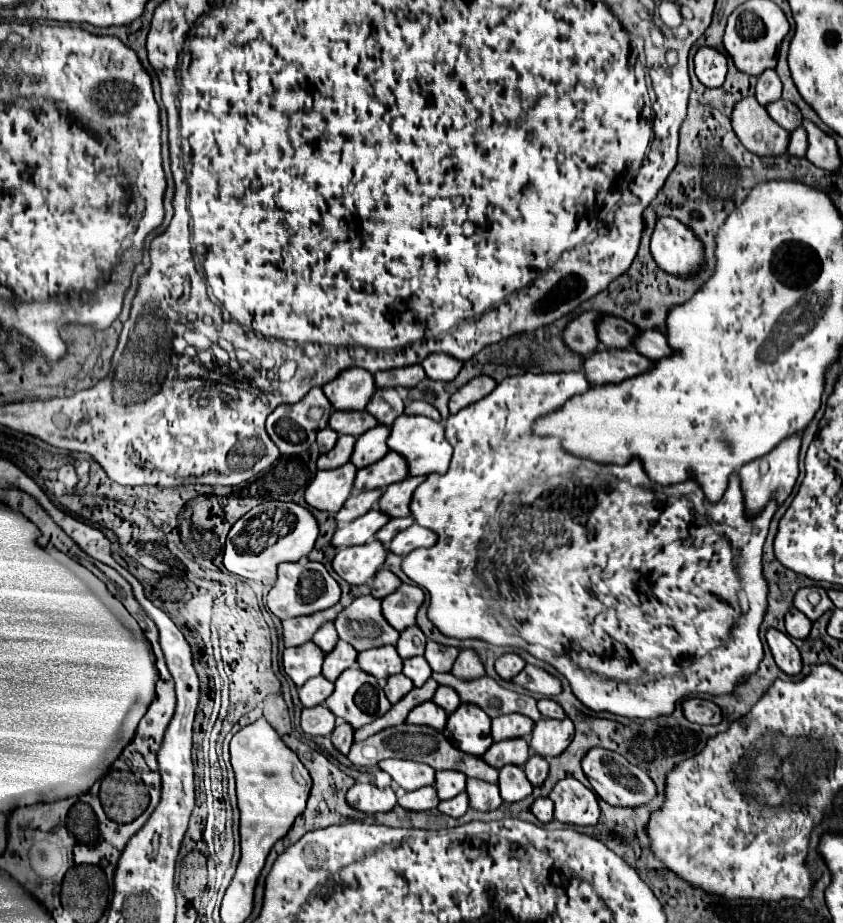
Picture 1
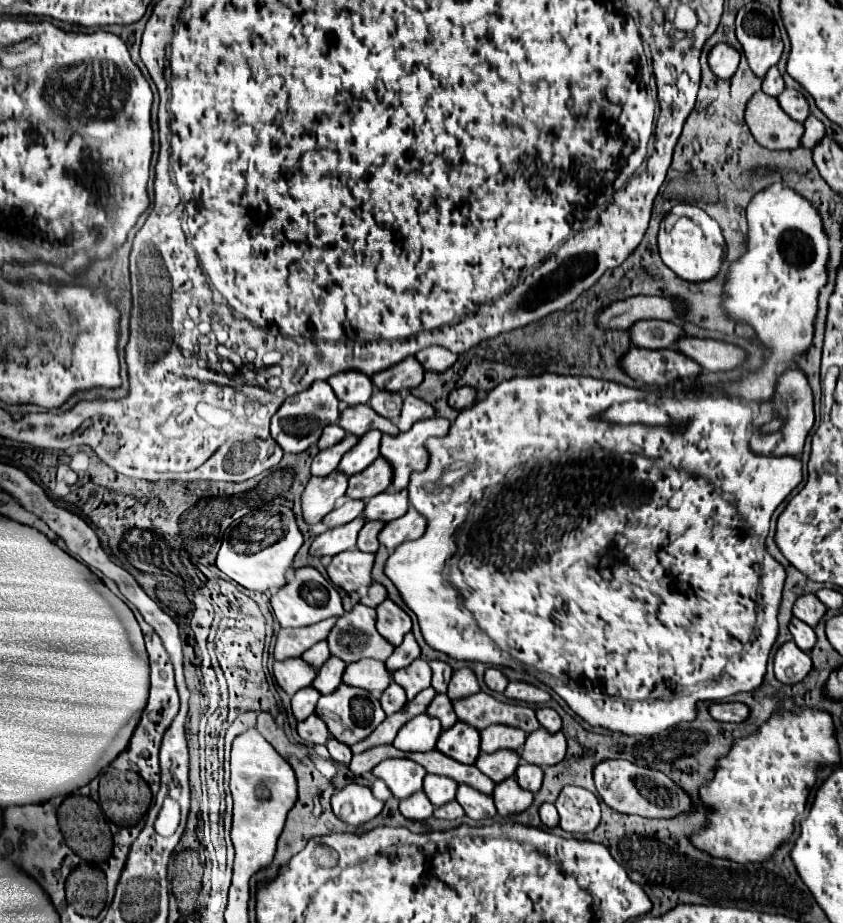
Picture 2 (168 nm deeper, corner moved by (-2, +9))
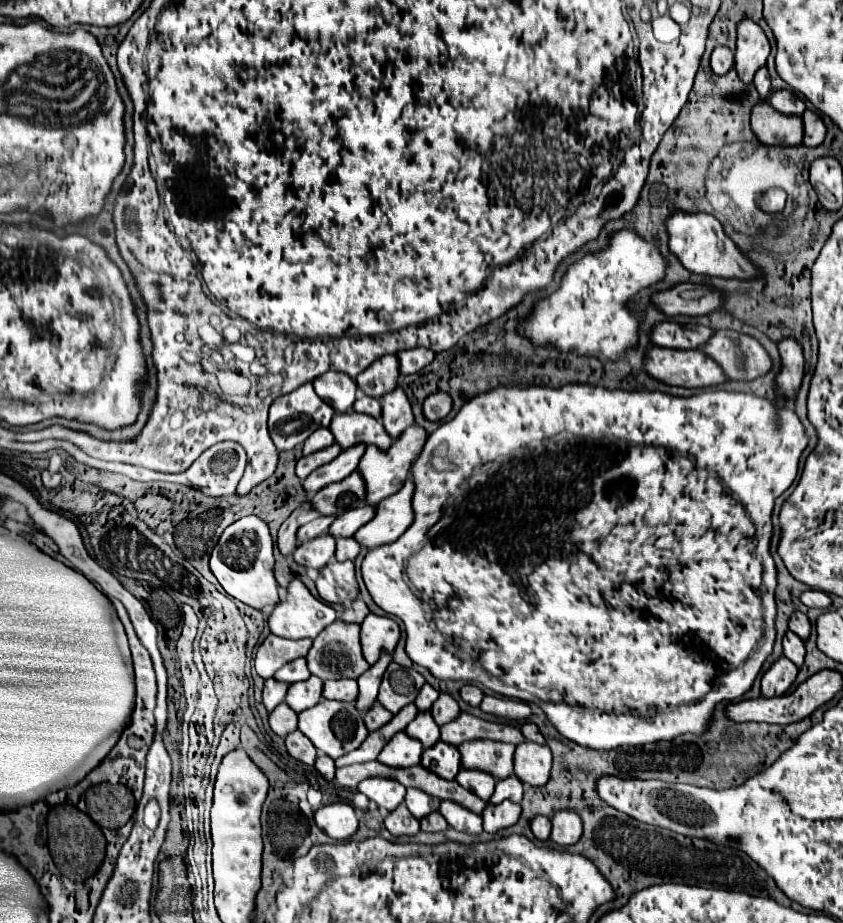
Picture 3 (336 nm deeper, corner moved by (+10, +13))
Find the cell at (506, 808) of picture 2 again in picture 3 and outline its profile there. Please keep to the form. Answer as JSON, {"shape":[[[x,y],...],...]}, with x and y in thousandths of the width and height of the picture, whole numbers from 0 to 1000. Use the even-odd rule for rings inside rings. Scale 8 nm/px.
{"shape":[[[597,868],[592,872],[578,870],[573,876],[573,898],[578,902],[601,898],[613,892],[616,883],[618,883],[618,872],[611,872],[609,868]]]}

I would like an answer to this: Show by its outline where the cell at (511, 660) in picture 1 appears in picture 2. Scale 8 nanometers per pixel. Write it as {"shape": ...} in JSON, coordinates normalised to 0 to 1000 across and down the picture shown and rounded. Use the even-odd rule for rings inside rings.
{"shape":[[[580,723],[575,727],[575,742],[587,751],[597,751],[597,746],[601,744],[601,736],[592,723]]]}

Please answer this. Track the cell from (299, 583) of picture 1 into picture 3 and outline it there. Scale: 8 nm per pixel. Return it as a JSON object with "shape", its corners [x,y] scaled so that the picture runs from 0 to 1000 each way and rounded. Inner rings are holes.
{"shape":[[[350,625],[340,636],[338,649],[324,658],[319,681],[321,686],[340,692],[374,692],[397,671],[397,660],[371,647],[364,634]]]}

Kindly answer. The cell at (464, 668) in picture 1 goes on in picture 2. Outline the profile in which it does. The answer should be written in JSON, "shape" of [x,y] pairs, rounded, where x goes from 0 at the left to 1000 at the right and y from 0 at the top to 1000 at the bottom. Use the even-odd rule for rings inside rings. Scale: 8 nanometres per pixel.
{"shape":[[[547,725],[547,727],[537,729],[537,733],[535,733],[530,755],[535,759],[542,759],[542,757],[556,755],[556,753],[563,753],[566,749],[568,749],[568,740],[566,740],[566,733],[561,731],[561,727],[559,725]]]}

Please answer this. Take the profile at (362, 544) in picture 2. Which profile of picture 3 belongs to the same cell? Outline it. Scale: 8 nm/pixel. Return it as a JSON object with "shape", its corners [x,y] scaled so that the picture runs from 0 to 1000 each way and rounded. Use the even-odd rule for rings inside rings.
{"shape":[[[407,582],[407,584],[400,584],[400,597],[397,597],[397,603],[400,608],[412,608],[412,606],[421,606],[428,597],[428,590],[419,584],[419,582]]]}

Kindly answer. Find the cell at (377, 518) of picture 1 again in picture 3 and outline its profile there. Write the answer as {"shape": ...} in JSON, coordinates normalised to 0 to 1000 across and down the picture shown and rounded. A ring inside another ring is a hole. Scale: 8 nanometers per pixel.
{"shape":[[[383,577],[383,582],[374,582],[374,586],[357,588],[350,595],[348,606],[355,612],[381,616],[397,603],[397,588],[400,588],[400,584],[393,582],[393,577]]]}

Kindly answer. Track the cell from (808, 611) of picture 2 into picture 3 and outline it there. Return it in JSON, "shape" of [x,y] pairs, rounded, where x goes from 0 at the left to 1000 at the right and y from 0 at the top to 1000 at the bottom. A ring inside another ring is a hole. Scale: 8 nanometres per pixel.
{"shape":[[[943,662],[943,664],[938,666],[938,671],[936,671],[936,681],[938,681],[941,686],[945,686],[945,688],[955,694],[955,692],[960,690],[960,686],[962,686],[962,677],[960,677],[957,666],[950,664],[950,662]]]}

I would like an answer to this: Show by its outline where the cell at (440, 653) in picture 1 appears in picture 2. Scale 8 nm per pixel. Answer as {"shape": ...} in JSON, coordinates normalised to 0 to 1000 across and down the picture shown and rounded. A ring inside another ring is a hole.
{"shape":[[[509,716],[509,720],[514,725],[511,744],[516,746],[516,751],[530,751],[530,742],[535,736],[535,720],[526,716]]]}

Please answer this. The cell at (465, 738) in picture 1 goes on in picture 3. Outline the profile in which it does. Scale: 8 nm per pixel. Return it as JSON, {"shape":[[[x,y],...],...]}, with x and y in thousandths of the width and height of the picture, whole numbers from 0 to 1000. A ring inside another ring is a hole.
{"shape":[[[521,803],[521,807],[516,807],[511,811],[504,811],[499,824],[504,831],[509,831],[514,837],[518,837],[526,844],[537,844],[542,840],[542,835],[547,833],[544,811],[540,811],[540,807],[530,807],[526,803]]]}

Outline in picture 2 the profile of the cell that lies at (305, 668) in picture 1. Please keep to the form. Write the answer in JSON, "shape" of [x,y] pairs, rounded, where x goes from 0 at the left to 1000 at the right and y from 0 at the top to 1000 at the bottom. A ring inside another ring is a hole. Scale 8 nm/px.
{"shape":[[[352,712],[350,716],[326,718],[326,723],[324,723],[324,733],[326,733],[329,742],[331,742],[343,755],[348,755],[355,746],[369,742],[369,738],[374,736],[374,725],[369,725],[367,720],[359,720],[359,714]]]}

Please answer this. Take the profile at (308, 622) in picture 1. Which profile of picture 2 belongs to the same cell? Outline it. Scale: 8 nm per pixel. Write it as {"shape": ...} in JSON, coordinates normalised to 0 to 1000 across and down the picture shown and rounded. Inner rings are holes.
{"shape":[[[393,668],[388,673],[381,673],[378,677],[367,677],[364,681],[333,681],[324,705],[326,716],[357,712],[367,701],[371,701],[378,694],[386,694],[397,673],[400,671]]]}

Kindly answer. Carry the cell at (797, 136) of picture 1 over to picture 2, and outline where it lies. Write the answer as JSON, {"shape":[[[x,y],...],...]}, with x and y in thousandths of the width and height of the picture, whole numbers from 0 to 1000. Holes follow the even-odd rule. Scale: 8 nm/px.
{"shape":[[[960,125],[953,135],[955,135],[955,144],[953,144],[950,157],[964,161],[979,148],[979,135],[969,127],[964,127],[964,125]]]}

